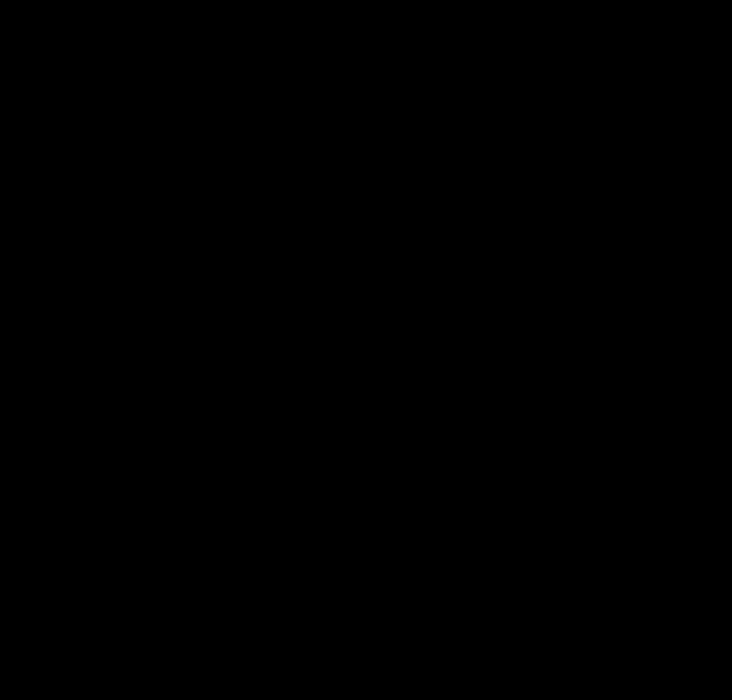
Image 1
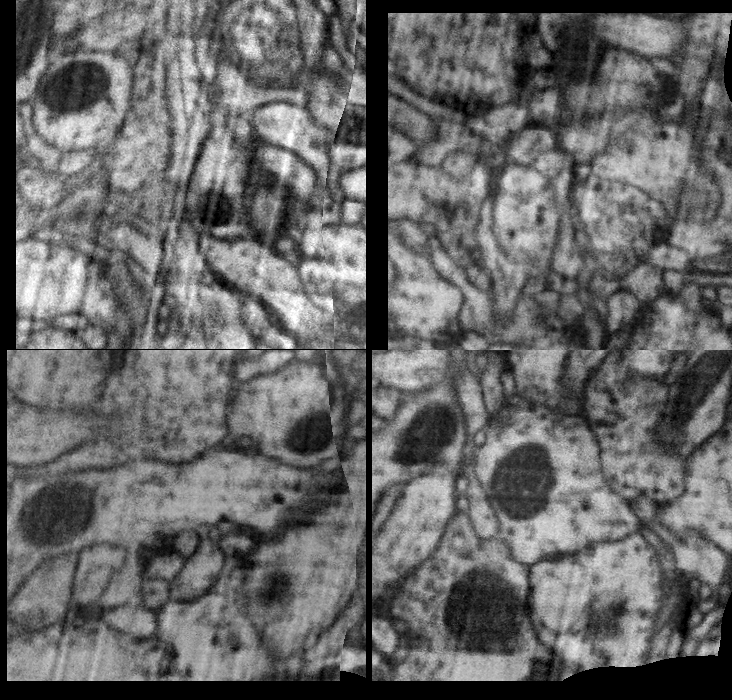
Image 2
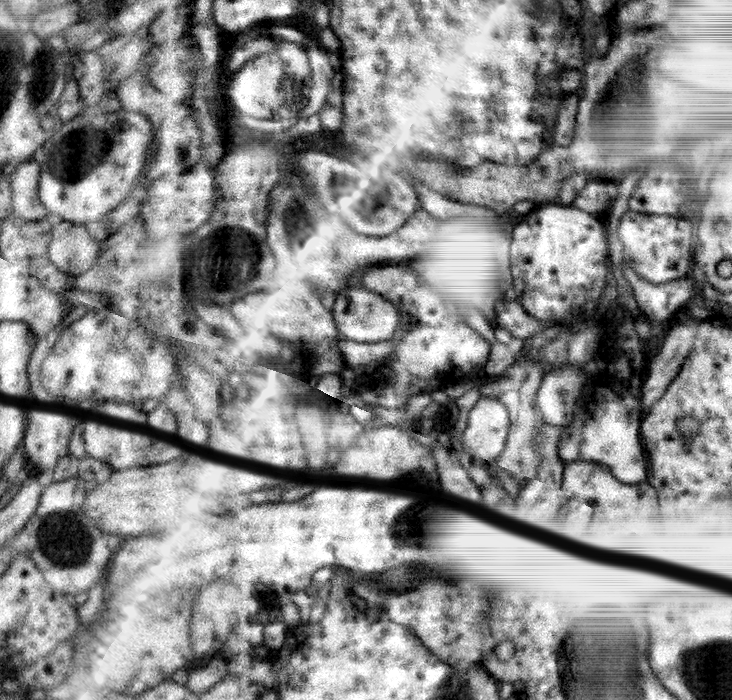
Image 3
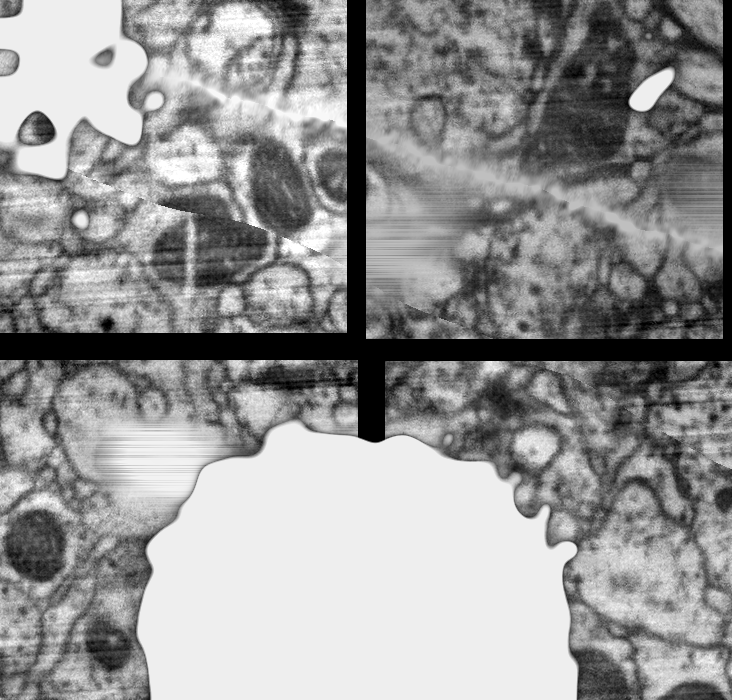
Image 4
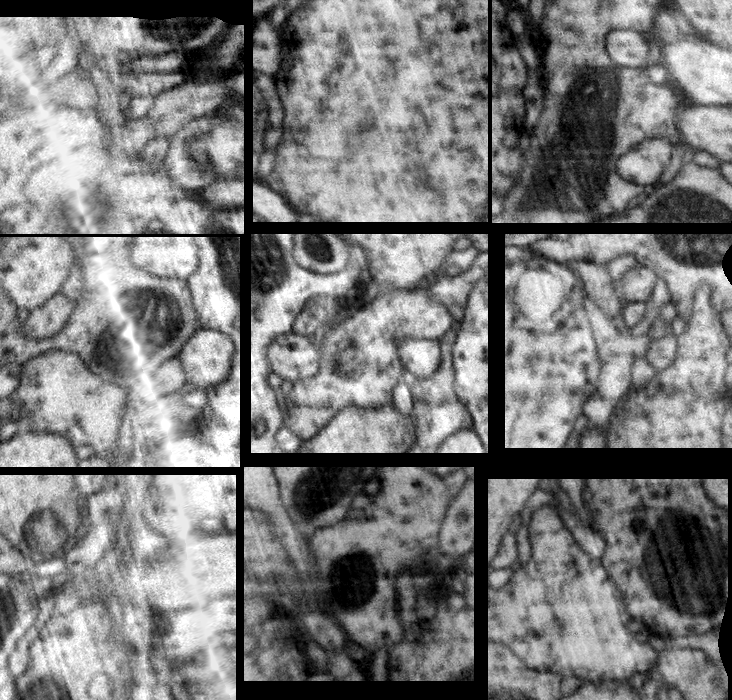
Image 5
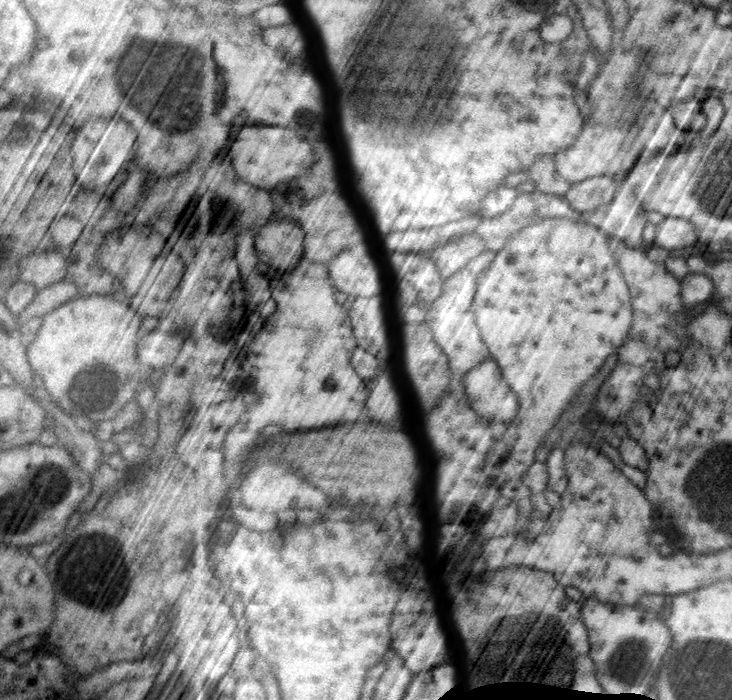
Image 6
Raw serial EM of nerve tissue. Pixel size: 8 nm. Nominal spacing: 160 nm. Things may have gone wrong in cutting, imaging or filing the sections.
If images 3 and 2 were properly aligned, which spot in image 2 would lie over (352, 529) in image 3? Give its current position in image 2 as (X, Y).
(247, 490)

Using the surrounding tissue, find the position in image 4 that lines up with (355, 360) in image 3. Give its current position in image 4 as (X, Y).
(393, 385)

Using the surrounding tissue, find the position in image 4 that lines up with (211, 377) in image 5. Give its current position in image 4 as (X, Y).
(274, 305)

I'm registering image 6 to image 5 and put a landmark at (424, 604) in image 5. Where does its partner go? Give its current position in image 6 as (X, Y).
(453, 551)

